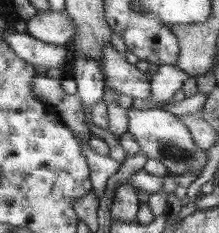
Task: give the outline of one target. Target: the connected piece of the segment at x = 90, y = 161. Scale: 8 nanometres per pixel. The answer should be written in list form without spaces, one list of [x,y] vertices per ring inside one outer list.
[[[82,142],[80,150],[80,154],[84,156],[86,165],[88,165],[91,192],[96,196],[96,201],[99,202],[100,197],[103,195],[107,178],[118,170],[121,163],[113,160],[108,155],[100,156],[92,152],[88,143]]]

